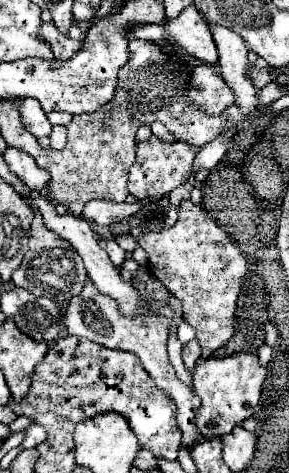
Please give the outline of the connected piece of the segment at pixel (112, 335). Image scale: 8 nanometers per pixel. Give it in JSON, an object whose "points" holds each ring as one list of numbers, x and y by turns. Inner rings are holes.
{"points":[[87,278,81,294,77,294,69,300,63,322,71,336,87,338,105,348,125,350,125,352,131,352,133,356,137,356,137,360,141,362,145,372,151,376,151,380,157,384,157,388,161,388,175,402,175,406,177,406,175,418,177,418,177,426,181,428,181,434,183,434,183,438,181,438,183,446,193,444,199,438,199,430,195,426,195,414,197,414,197,408,201,406,201,402,197,400,193,390,177,378,177,374,169,362,169,356,167,356,169,320,165,316,159,316,153,310,149,310,149,320,137,320,137,316,125,316,119,312,117,302,113,298,97,292,97,288,93,288,93,282]]}

